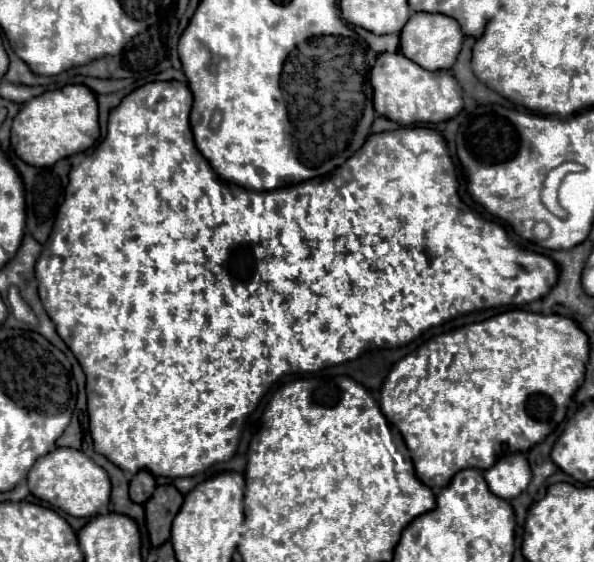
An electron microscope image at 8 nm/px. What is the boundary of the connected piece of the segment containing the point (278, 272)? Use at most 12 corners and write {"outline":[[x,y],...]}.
{"outline":[[145,83],[35,263],[95,451],[541,299],[435,129],[229,185]]}

